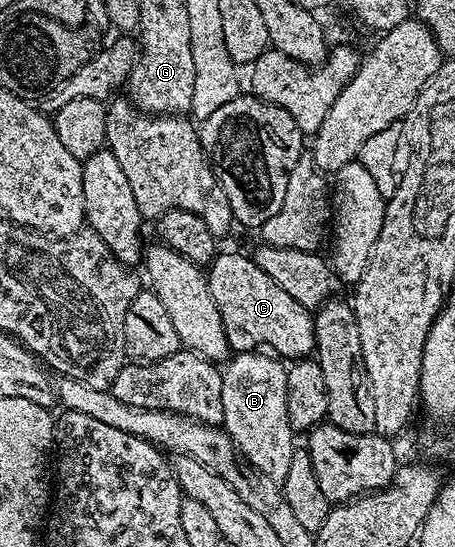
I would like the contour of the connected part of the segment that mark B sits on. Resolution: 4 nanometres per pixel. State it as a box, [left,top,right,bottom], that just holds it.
[222,352,297,483]

